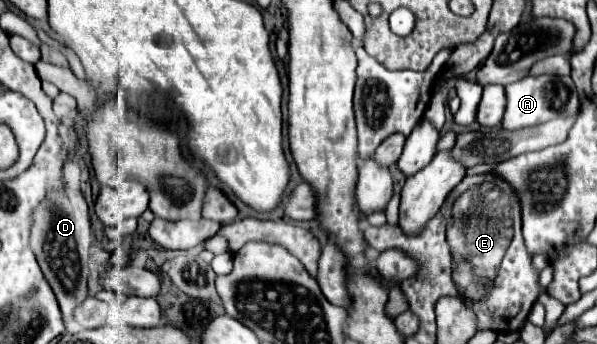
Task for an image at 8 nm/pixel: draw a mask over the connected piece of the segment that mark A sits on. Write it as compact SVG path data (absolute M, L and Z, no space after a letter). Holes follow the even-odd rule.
M539 75L539 77L519 79L517 83L505 87L505 91L507 91L507 111L501 127L507 131L539 125L559 115L571 115L579 107L577 87L571 77L563 77L563 75ZM547 85L551 85L551 93L547 91Z

